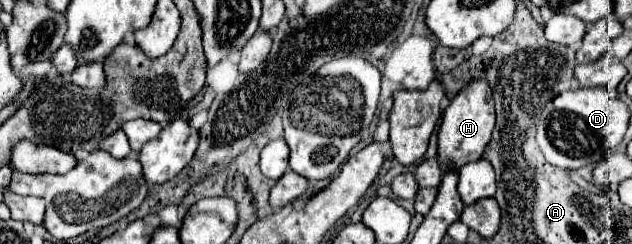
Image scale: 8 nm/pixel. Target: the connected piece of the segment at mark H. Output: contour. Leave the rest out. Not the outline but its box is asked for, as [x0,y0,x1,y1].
[438,81,494,173]

